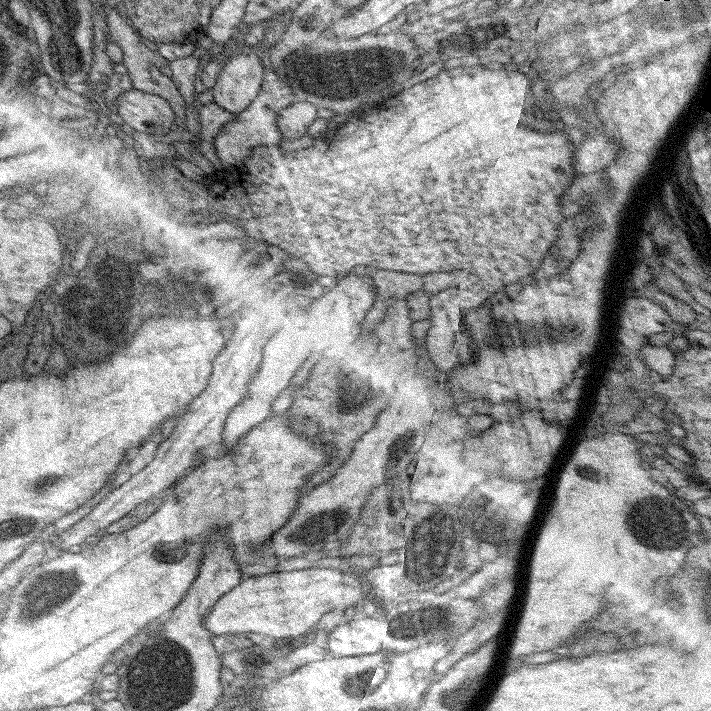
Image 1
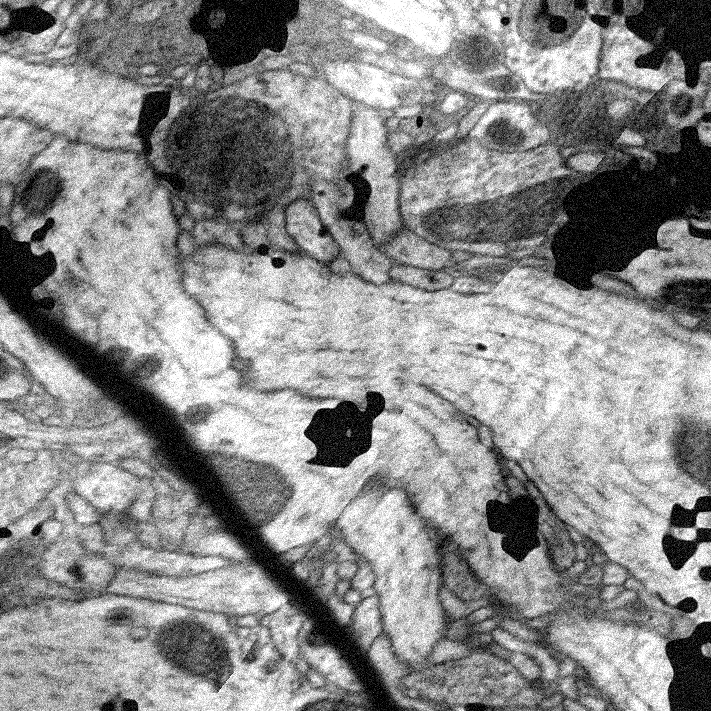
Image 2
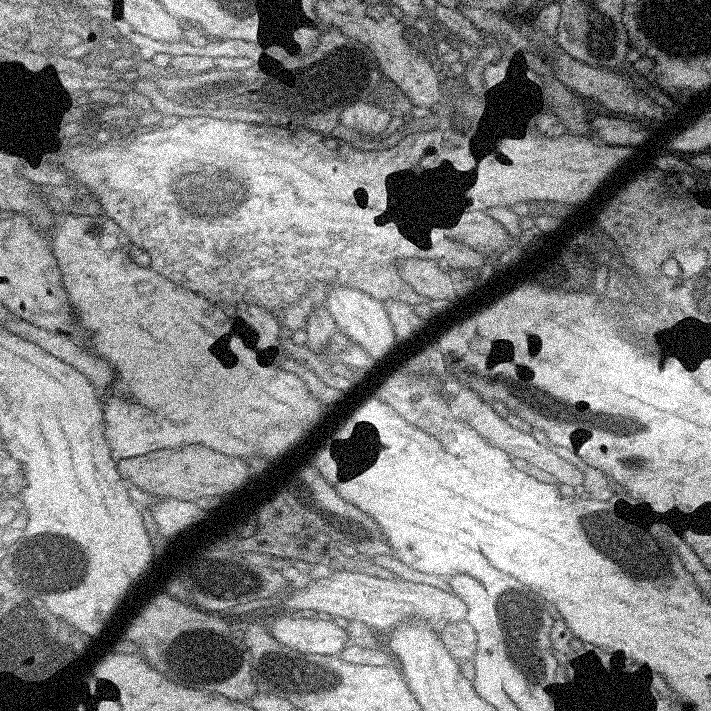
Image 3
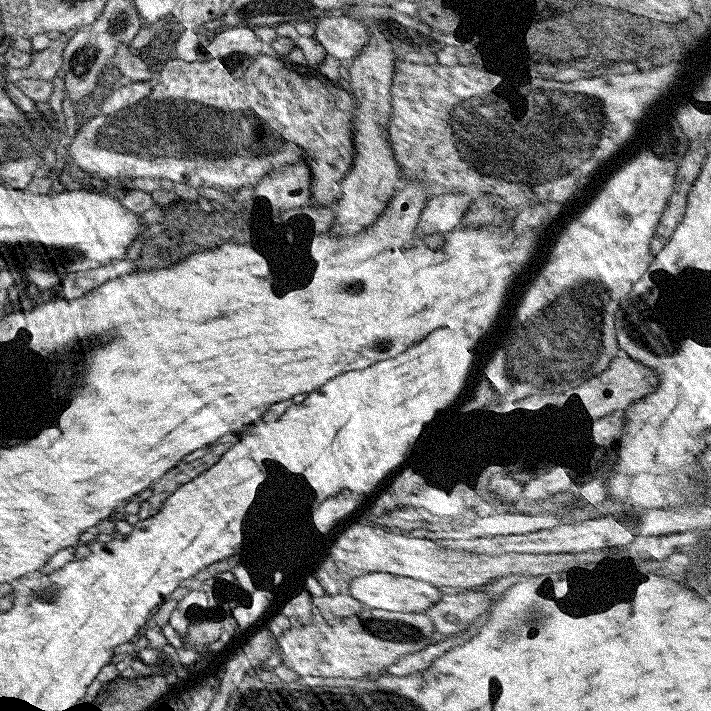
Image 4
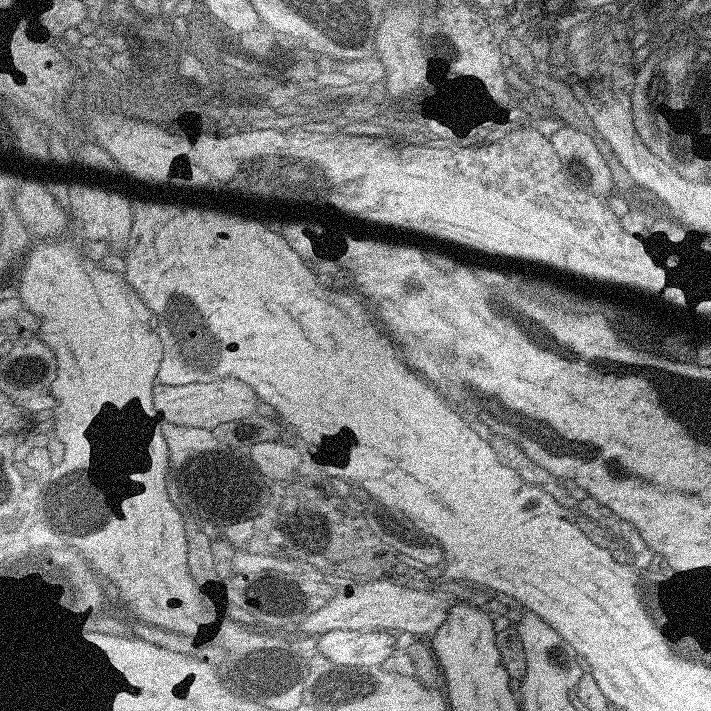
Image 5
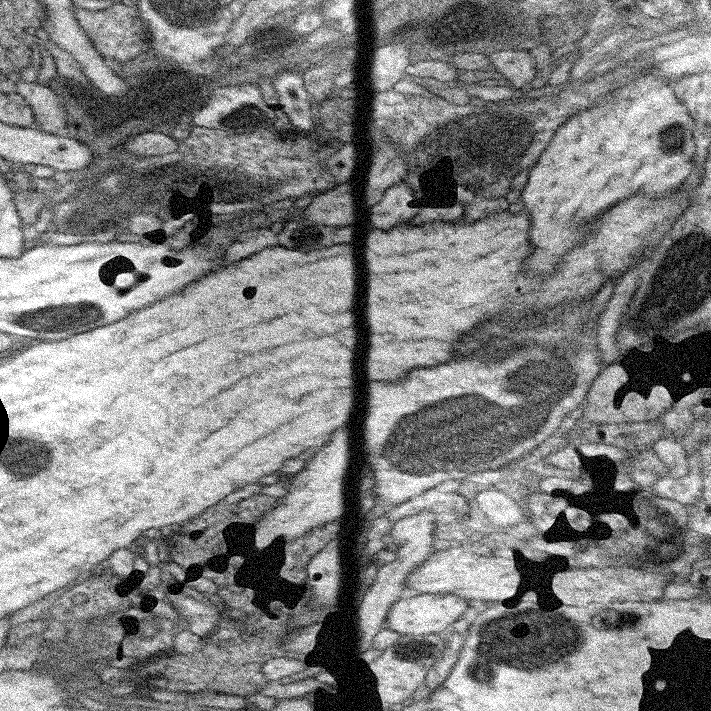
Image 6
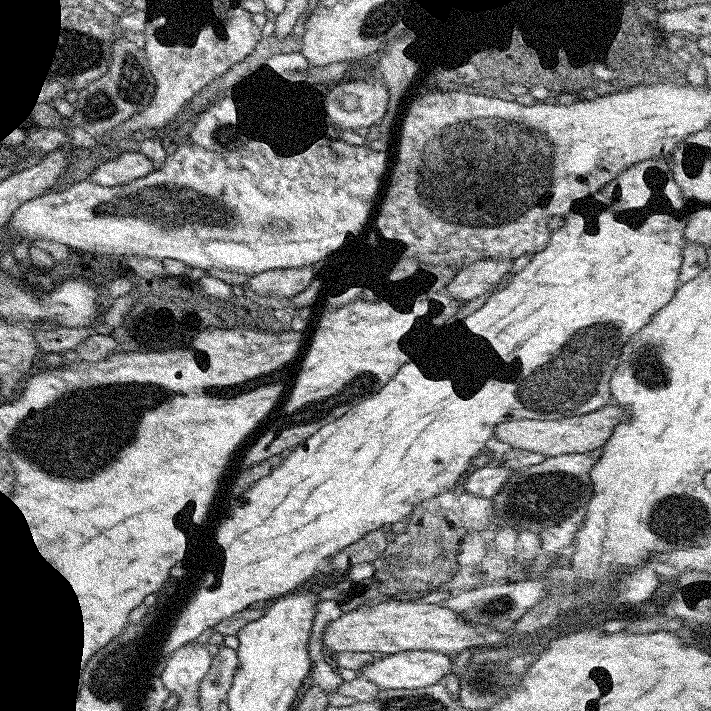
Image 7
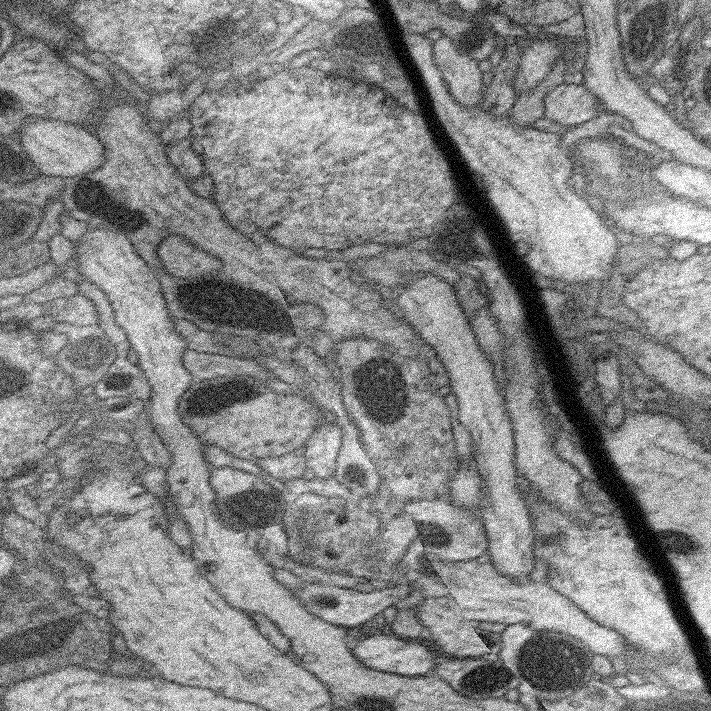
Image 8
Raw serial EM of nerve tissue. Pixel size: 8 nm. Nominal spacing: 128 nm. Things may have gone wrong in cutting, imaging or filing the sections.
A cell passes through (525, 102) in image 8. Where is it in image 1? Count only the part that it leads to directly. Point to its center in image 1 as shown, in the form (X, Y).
(138, 61)

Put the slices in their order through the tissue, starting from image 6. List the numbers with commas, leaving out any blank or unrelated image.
6, 2, 4, 7, 5, 3, 1, 8

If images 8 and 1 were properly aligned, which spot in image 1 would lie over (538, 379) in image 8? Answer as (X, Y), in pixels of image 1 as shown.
(199, 385)

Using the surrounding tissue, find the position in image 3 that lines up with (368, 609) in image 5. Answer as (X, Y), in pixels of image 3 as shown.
(301, 595)

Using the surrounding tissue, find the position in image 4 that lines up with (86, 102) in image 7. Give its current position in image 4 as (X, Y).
(78, 45)

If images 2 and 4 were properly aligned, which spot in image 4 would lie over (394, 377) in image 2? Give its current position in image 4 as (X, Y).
(351, 340)

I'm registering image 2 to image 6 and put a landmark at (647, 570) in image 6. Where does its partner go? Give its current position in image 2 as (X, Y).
(98, 557)

